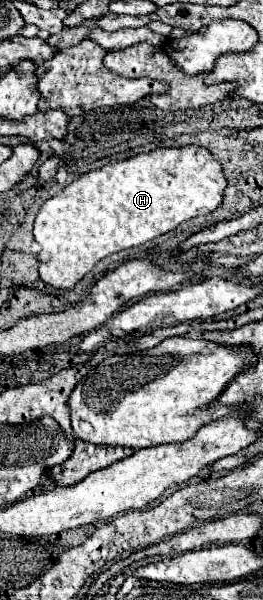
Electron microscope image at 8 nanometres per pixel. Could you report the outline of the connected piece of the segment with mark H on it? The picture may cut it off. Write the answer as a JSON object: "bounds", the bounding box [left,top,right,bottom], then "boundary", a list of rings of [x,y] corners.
{"bounds":[34,145,226,289],"boundary":[[[196,145],[140,153],[136,157],[114,161],[96,171],[84,173],[58,195],[50,197],[36,215],[34,239],[42,247],[38,253],[42,281],[56,289],[72,289],[100,259],[168,233],[186,219],[214,211],[222,203],[224,187],[226,179],[220,163],[212,159],[208,149]]]}

